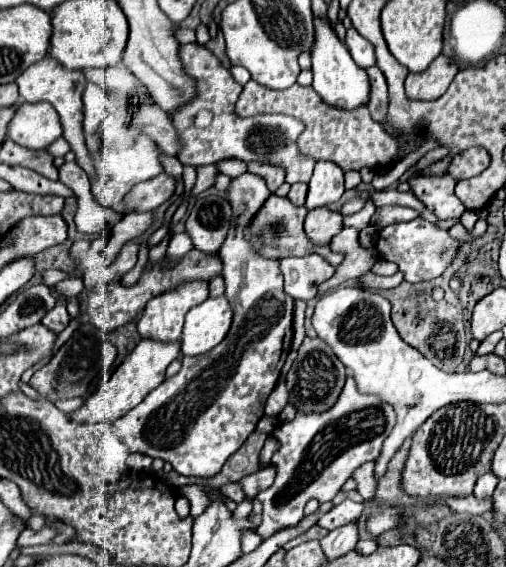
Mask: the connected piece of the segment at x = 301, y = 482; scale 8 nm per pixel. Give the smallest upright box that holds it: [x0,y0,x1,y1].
[254,378,392,538]

